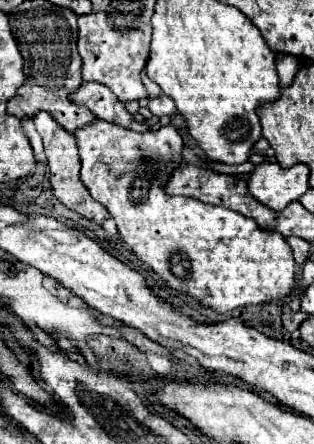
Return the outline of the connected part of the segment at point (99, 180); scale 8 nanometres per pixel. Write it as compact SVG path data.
M96 119L92 125L76 131L76 141L82 159L82 183L88 187L90 195L108 209L126 247L140 261L150 265L150 269L164 279L166 287L194 297L202 307L210 307L216 313L228 313L246 305L280 301L294 291L294 257L280 233L266 233L252 219L236 211L206 205L188 197L172 197L164 191L170 173L182 163L184 147L182 137L172 125L164 125L158 131L136 133Z

